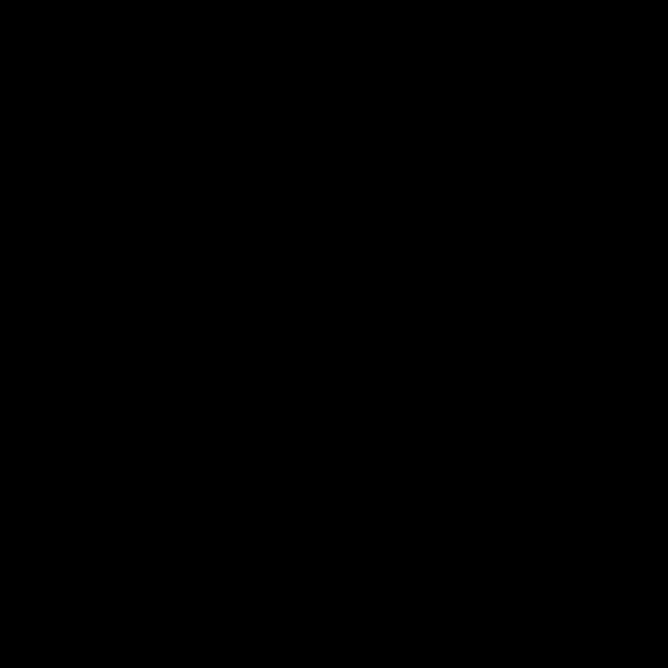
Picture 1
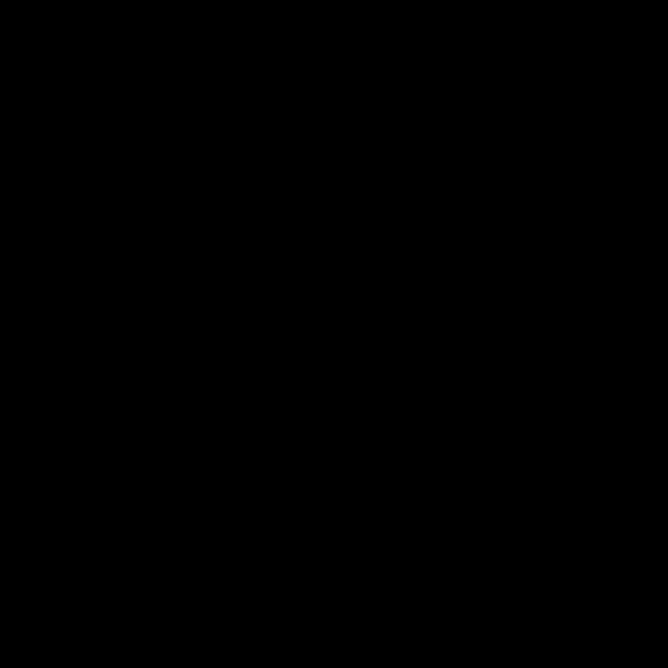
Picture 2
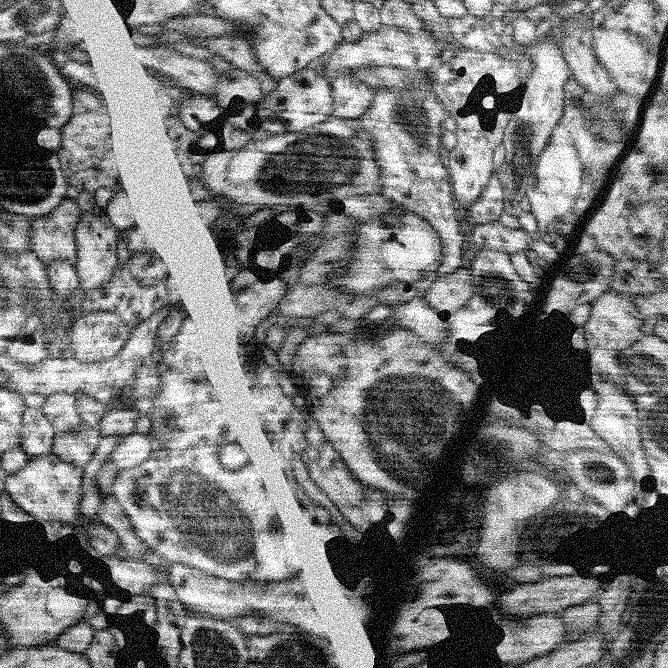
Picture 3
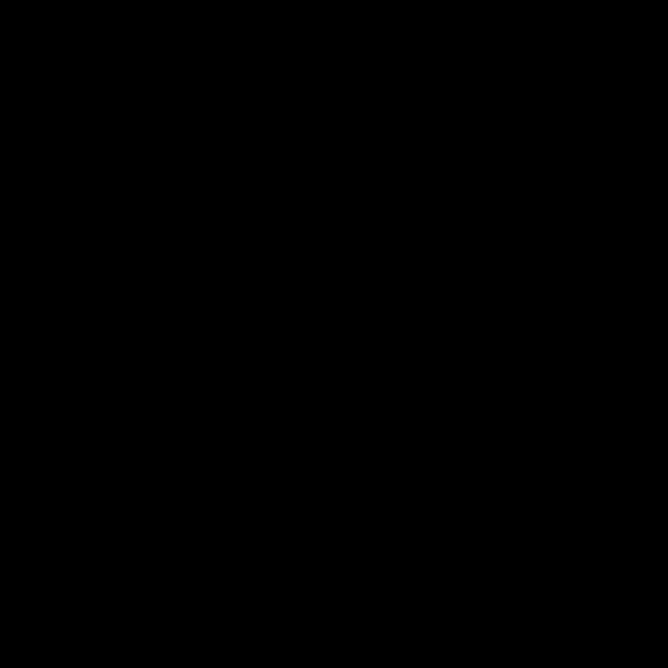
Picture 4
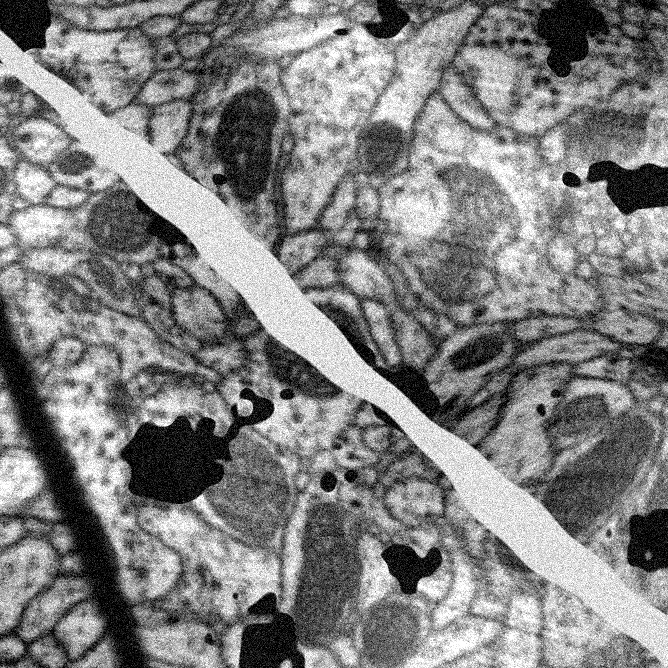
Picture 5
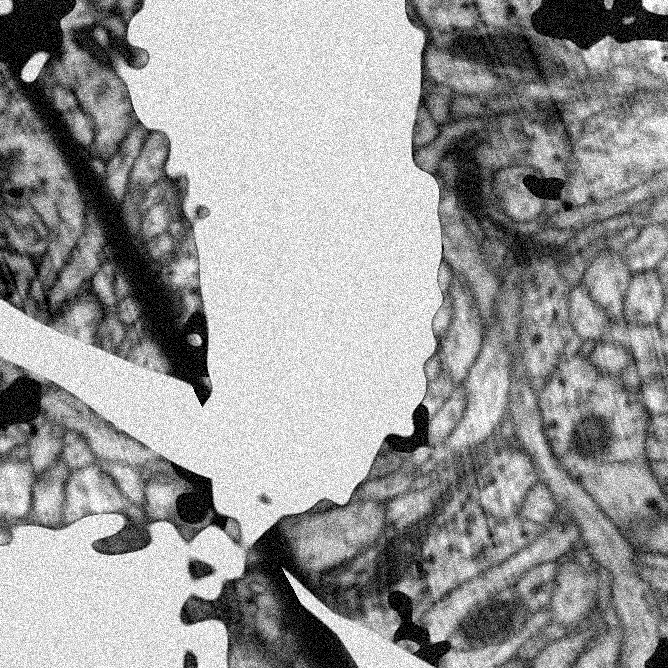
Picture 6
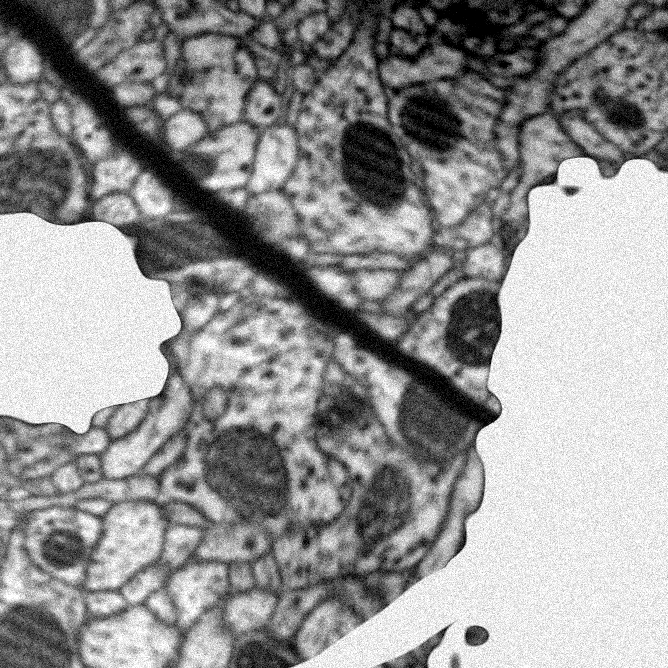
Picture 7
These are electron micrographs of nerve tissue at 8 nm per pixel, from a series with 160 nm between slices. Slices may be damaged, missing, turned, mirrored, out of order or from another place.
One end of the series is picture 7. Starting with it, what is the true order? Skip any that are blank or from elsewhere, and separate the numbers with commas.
7, 5, 3, 6

